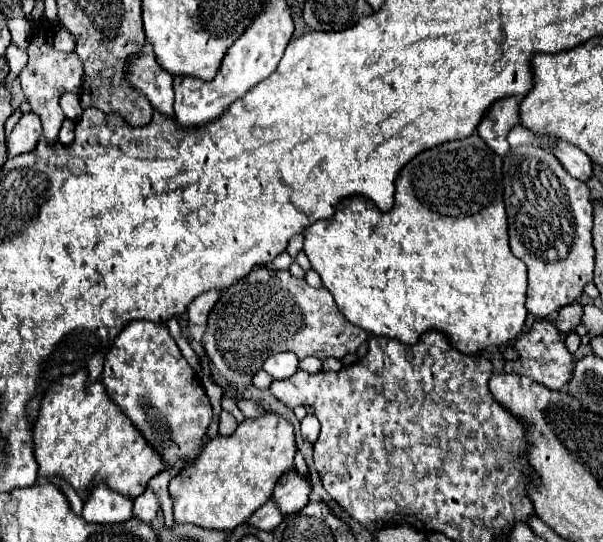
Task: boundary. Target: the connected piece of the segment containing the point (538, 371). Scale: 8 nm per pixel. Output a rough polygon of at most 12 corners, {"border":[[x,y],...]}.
{"border":[[548,319],[514,343],[512,373],[560,391],[572,379],[566,335]]}

